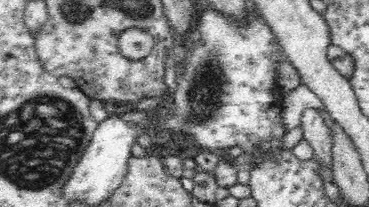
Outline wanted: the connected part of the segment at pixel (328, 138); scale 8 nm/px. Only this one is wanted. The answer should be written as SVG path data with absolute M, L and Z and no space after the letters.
M305 109L300 126L303 130L303 138L312 147L314 158L317 158L321 164L321 175L323 175L324 182L331 182L330 162L333 137L326 121L323 119L323 112L319 109Z

